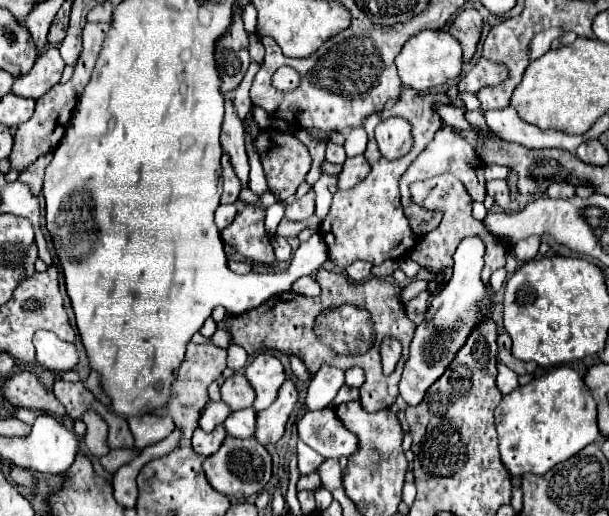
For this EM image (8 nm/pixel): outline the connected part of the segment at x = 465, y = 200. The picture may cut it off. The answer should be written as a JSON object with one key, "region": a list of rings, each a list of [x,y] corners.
{"region":[[[439,175],[439,177],[433,177],[433,179],[427,179],[427,181],[421,181],[421,183],[415,183],[411,187],[411,193],[413,193],[413,199],[427,207],[427,209],[439,209],[443,211],[443,221],[439,223],[439,227],[431,233],[425,235],[425,239],[417,241],[415,247],[409,251],[409,257],[413,261],[417,261],[421,267],[429,269],[429,271],[435,271],[435,273],[441,273],[445,267],[453,265],[453,253],[457,249],[457,245],[461,243],[463,237],[469,237],[469,235],[479,235],[485,245],[487,245],[487,253],[485,253],[485,267],[483,267],[483,281],[487,283],[491,273],[499,267],[505,267],[505,253],[507,253],[507,243],[505,239],[499,239],[495,235],[491,235],[485,225],[477,219],[471,217],[471,197],[467,195],[463,183],[459,179],[455,179],[453,175]]]}

